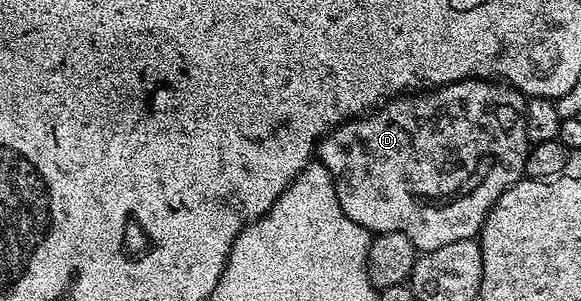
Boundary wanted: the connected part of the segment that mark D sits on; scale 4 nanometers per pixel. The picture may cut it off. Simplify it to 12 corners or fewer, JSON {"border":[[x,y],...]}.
{"border":[[505,81],[404,93],[317,144],[337,201],[416,252],[524,178]]}

